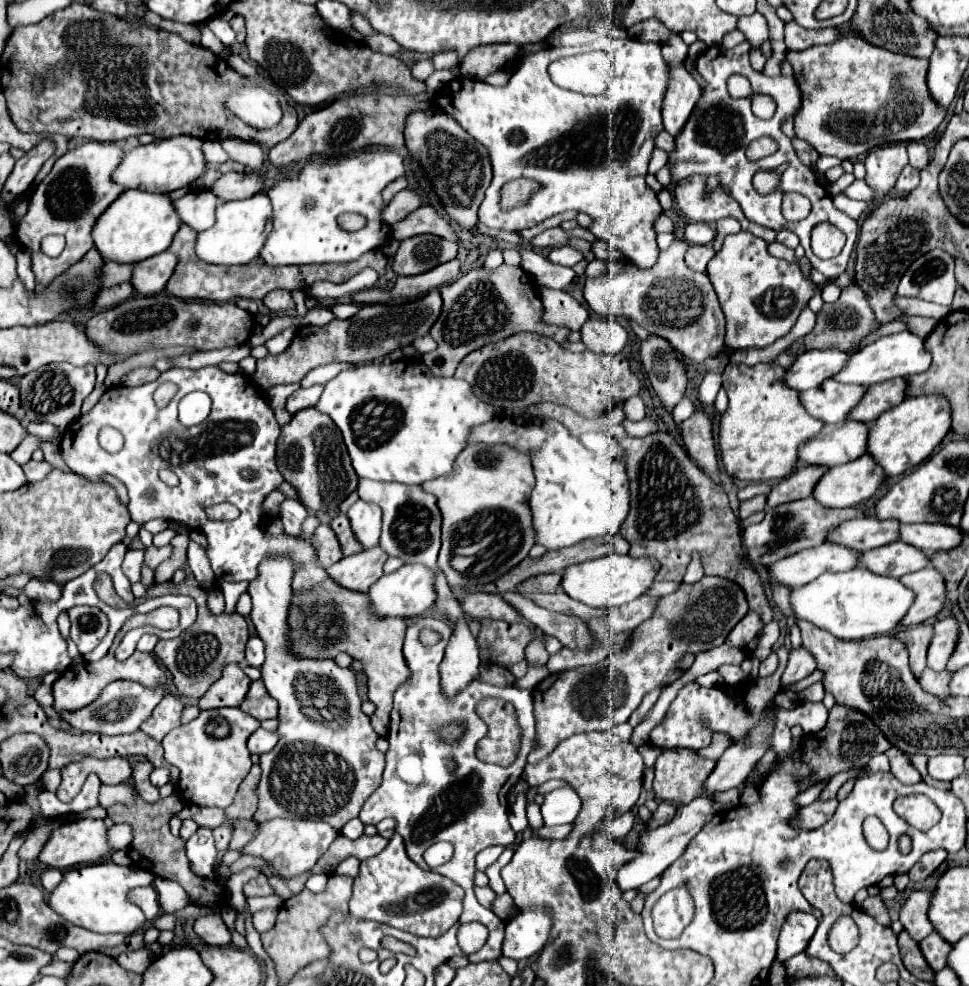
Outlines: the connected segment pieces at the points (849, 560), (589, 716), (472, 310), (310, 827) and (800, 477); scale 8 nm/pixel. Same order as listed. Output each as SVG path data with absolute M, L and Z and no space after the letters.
M824 542L818 548L796 552L778 560L768 568L770 576L790 588L802 588L824 572L844 572L860 564L862 552L834 542Z
M704 576L696 584L682 584L678 592L662 596L654 616L632 632L632 644L628 644L628 650L614 652L592 666L550 674L532 690L540 748L528 756L528 762L536 764L544 760L572 734L612 730L612 726L626 722L646 692L674 682L676 662L684 652L698 654L724 644L730 630L746 612L748 600L744 590L736 582L720 576Z
M498 266L496 270L476 268L458 280L444 284L440 288L444 306L442 314L432 326L430 336L436 340L438 350L422 356L424 364L432 370L434 376L452 376L458 362L476 348L482 348L488 342L504 340L516 332L536 332L556 340L558 344L568 340L570 330L548 326L540 320L542 300L532 284L532 278L520 266Z
M276 818L276 820L260 824L258 836L242 852L268 860L270 864L276 866L278 876L292 878L292 876L300 876L300 874L308 872L338 836L340 836L340 832L326 822L304 822L304 820Z
M800 466L790 478L784 478L782 482L774 484L768 494L768 506L780 506L792 500L808 498L814 492L814 486L818 484L820 476L824 476L828 468L820 466Z

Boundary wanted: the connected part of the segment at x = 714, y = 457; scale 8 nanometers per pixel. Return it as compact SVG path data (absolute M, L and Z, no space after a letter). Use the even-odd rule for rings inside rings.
M696 410L686 422L682 422L682 438L688 456L708 474L714 476L720 472L716 442L712 436L712 422L706 412Z

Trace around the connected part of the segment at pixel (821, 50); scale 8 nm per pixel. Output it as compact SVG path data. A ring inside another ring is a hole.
M846 22L842 26L838 26L840 30L840 38L834 40L830 46L812 46L808 50L802 50L802 52L788 52L786 54L786 60L792 64L794 68L794 78L800 86L800 92L802 92L802 106L800 110L796 112L794 116L794 132L798 138L806 140L812 148L816 148L820 154L826 154L826 156L836 156L840 160L848 158L848 160L854 160L858 158L860 154L868 152L870 148L876 148L876 146L882 146L882 144L890 144L890 142L916 142L916 140L922 140L926 136L930 136L940 124L942 120L946 118L946 110L940 108L940 104L936 100L932 100L930 92L928 92L928 84L926 84L926 76L928 76L928 58L914 58L914 56L904 56L904 54L892 54L890 50L886 48L878 48L878 46L872 46L870 42L866 42L856 30L852 30L852 24Z

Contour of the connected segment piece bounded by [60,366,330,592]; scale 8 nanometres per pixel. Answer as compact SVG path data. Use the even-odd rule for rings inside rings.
M206 366L200 370L170 368L162 372L156 382L136 388L108 388L88 414L66 428L60 442L62 458L72 472L90 482L102 482L102 474L118 478L128 490L128 510L134 522L144 524L152 518L164 518L204 532L208 538L206 554L218 582L252 582L258 576L258 564L264 558L290 558L294 566L292 590L312 590L316 584L330 578L328 572L318 566L312 544L288 534L268 534L262 524L266 516L262 508L264 498L284 482L274 464L274 444L280 434L280 424L276 422L270 404L250 382L252 380L242 374L226 374L216 366ZM162 382L178 384L178 394L166 408L156 408L152 394ZM192 390L210 394L212 412L202 424L186 428L178 420L176 406L180 398ZM102 426L112 426L122 432L124 448L120 452L110 454L98 444L98 430ZM162 468L176 472L180 486L170 488L160 482L158 472ZM246 468L256 472L256 478L250 482L240 476L240 470ZM222 502L234 504L240 510L240 516L234 520L210 520L202 506L216 506Z

